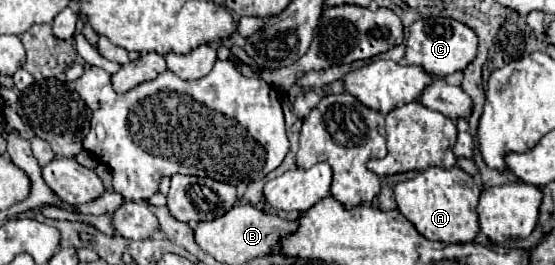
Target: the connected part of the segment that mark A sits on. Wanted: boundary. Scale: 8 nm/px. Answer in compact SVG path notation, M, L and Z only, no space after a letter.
M457 165L451 169L429 167L417 173L417 177L395 185L397 209L415 225L423 237L443 243L467 243L475 239L479 233L479 193L481 189L475 185L473 177Z

